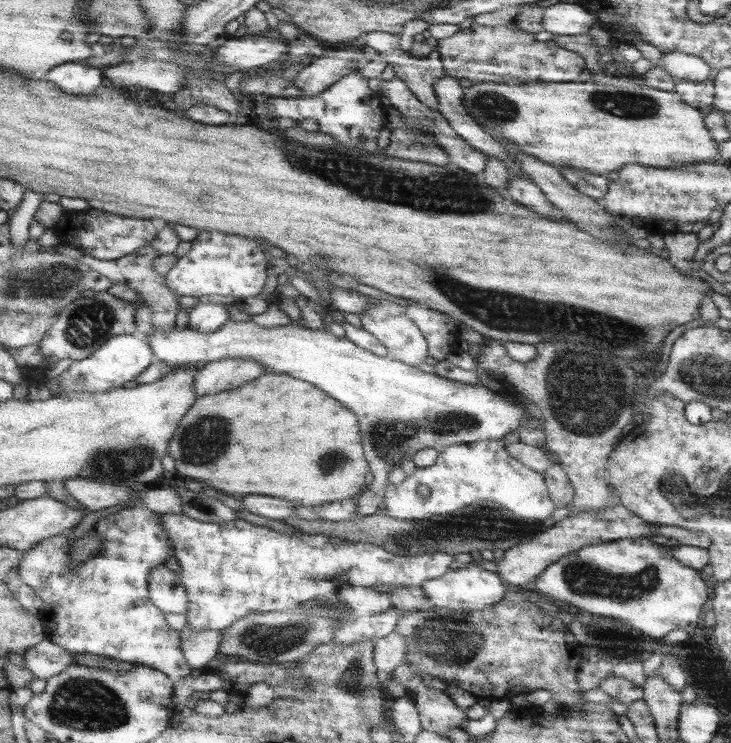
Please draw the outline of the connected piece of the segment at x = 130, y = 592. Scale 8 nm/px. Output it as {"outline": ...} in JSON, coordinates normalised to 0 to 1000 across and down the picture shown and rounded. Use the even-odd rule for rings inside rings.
{"outline":[[[193,678],[135,699],[126,713],[140,721],[140,736],[133,748],[108,762],[96,759],[96,740],[103,729],[94,728],[97,713],[66,724],[42,740],[31,743],[27,751],[27,778],[44,789],[60,810],[53,832],[62,841],[66,857],[71,857],[75,867],[100,880],[131,880],[205,896],[231,908],[238,921],[242,921],[268,906],[268,902],[254,890],[249,873],[249,853],[237,848],[230,838],[228,826],[215,818],[205,803],[207,771],[218,762],[226,762],[241,746],[241,732],[219,703],[220,693],[215,688],[204,686]]]}

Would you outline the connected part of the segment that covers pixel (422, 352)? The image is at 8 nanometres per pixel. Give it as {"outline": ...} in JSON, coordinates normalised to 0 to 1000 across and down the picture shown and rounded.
{"outline":[[[508,401],[508,408],[510,408],[510,412],[499,416],[499,420],[491,427],[494,443],[524,463],[529,470],[532,483],[570,497],[570,493],[581,487],[584,480],[583,459],[576,447],[557,428],[554,415],[540,409],[540,406],[532,406],[532,404],[523,404],[521,401]]]}

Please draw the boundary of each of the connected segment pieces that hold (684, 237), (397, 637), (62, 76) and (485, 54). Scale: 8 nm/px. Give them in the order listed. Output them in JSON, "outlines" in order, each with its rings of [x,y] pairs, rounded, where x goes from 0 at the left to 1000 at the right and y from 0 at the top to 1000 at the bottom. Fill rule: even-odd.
{"outlines":[[[[927,311],[907,315],[908,334],[912,336],[912,350],[918,355],[926,358],[926,363],[944,367],[945,347],[951,339],[953,330],[958,327],[953,323],[952,314],[932,314]]],[[[536,849],[525,857],[513,860],[510,888],[516,899],[516,915],[525,918],[535,914],[536,902],[553,891],[557,871],[554,857]]],[[[92,83],[77,89],[63,106],[92,127],[124,128],[141,113],[142,94],[116,83]]],[[[702,28],[692,34],[665,36],[646,31],[622,46],[598,55],[605,93],[611,102],[636,105],[643,113],[673,110],[784,110],[800,92],[791,73],[762,65],[755,55],[735,55],[729,46],[710,40]]]]}

